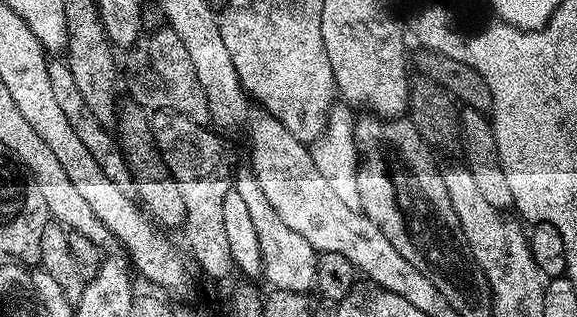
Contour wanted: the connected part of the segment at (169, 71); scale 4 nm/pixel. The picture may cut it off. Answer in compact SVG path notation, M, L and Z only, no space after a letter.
M163 28L143 33L133 46L129 47L124 62L124 90L129 101L140 104L147 112L167 110L180 116L188 116L196 124L206 126L210 122L208 96L196 80L196 68L192 68L192 56L184 48L184 40L173 28Z

